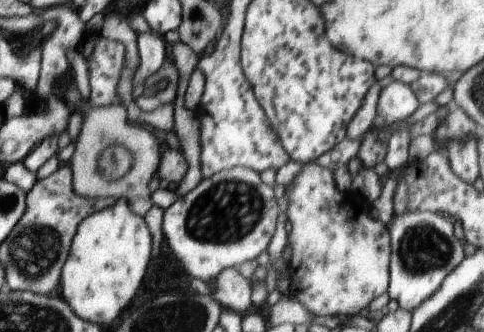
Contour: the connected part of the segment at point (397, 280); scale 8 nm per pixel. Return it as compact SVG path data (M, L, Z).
M392 214L388 225L392 249L388 298L396 301L399 309L412 312L430 297L434 297L445 278L461 264L464 259L462 241L454 237L452 223L442 214Z

